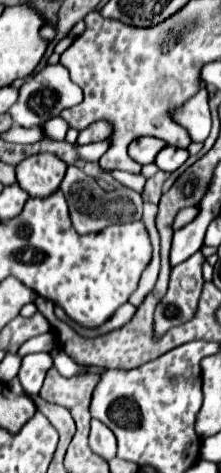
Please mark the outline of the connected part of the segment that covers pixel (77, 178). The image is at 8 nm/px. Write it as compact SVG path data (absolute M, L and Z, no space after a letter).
M68 165L68 171L64 175L64 181L62 181L60 189L64 191L64 197L68 201L72 225L82 235L84 233L98 233L98 231L106 229L108 227L108 217L112 217L118 223L122 223L122 221L140 221L140 217L142 217L142 197L138 193L134 193L130 189L104 191L104 189L98 187L98 183L92 177L88 177L76 165Z

